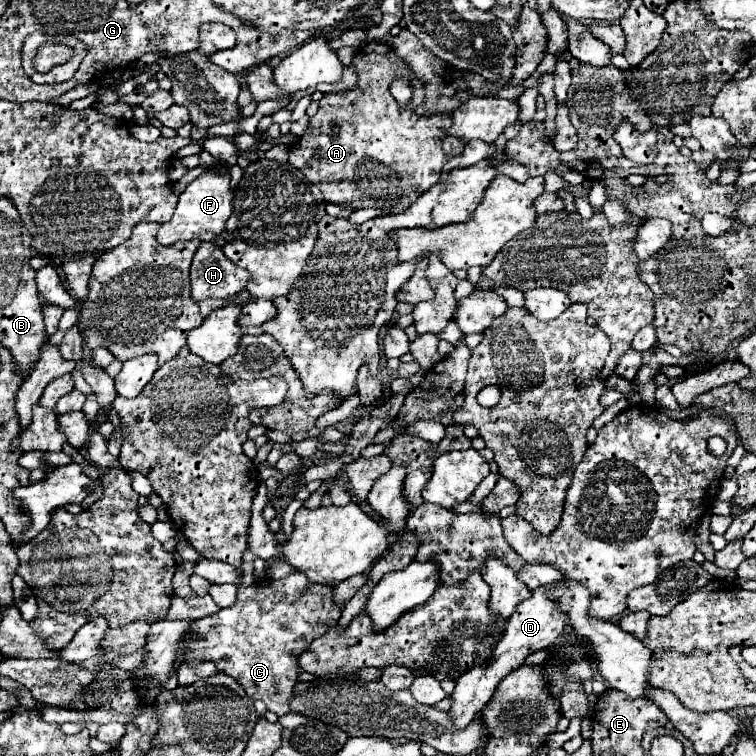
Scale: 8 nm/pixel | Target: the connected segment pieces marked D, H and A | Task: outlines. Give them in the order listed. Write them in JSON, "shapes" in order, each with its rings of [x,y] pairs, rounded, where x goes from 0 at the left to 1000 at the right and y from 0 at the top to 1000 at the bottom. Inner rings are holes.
{"shapes":[[[[704,780],[701,786],[704,791],[688,796],[683,802],[683,810],[675,815],[675,820],[669,823],[669,833],[667,841],[661,844],[661,849],[653,857],[651,873],[643,881],[627,881],[619,889],[614,889],[606,899],[603,899],[603,910],[598,915],[598,934],[595,934],[595,947],[601,952],[601,958],[606,963],[614,963],[616,958],[622,958],[630,947],[632,939],[640,937],[640,931],[651,923],[659,902],[675,892],[680,884],[693,878],[693,870],[701,868],[709,860],[717,857],[728,857],[733,852],[733,847],[743,839],[746,825],[749,825],[749,812],[743,812],[738,807],[738,796],[733,796],[728,788],[722,788],[722,780]]],[[[267,320],[257,336],[251,352],[251,370],[254,370],[254,394],[259,399],[272,394],[304,394],[325,381],[331,362],[310,347],[304,347],[296,333],[280,323]]],[[[481,58],[479,63],[474,63],[466,87],[474,93],[471,116],[452,124],[429,124],[429,130],[421,135],[423,143],[410,156],[405,175],[394,188],[384,193],[381,214],[389,222],[397,222],[410,241],[423,246],[426,259],[434,270],[463,278],[500,275],[511,283],[526,283],[548,270],[556,257],[561,257],[582,238],[585,222],[590,217],[590,204],[611,204],[614,188],[606,183],[595,183],[595,177],[590,175],[590,169],[595,167],[595,156],[553,153],[548,143],[526,140],[521,127],[516,124],[516,111],[526,101],[542,106],[545,95],[513,58]],[[468,228],[479,228],[476,235],[471,235]]]]}

